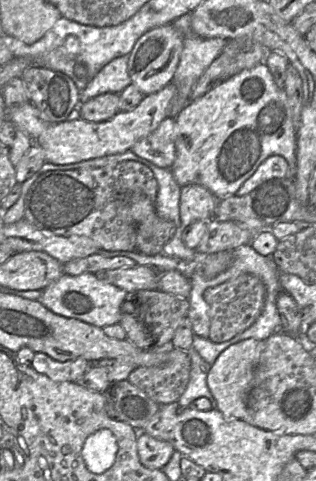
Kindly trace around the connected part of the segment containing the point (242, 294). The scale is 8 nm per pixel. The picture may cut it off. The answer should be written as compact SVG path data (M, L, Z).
M241 274L208 288L204 297L209 306L211 321L209 339L215 343L222 343L245 331L258 319L264 308L266 287L256 275Z

